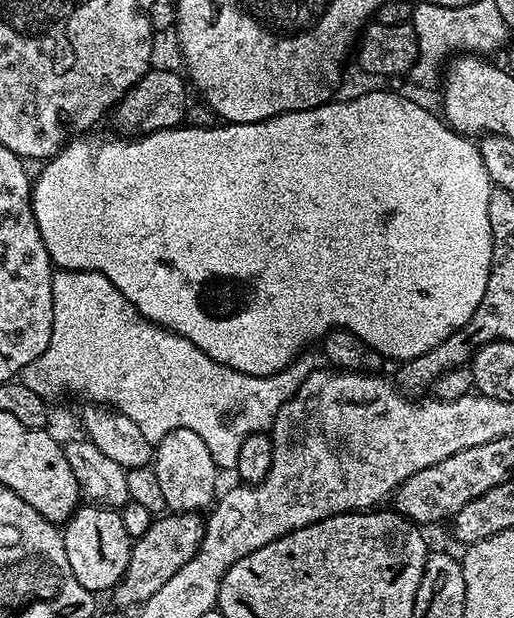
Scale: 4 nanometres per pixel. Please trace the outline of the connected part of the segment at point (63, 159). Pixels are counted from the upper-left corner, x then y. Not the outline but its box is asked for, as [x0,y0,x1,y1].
[31,90,493,376]

